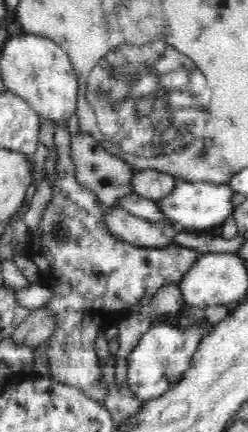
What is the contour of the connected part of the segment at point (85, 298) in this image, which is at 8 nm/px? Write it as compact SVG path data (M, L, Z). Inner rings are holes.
M66 127L55 128L55 178L52 181L52 200L48 204L44 217L38 228L30 230L26 257L31 259L40 269L40 282L50 290L51 296L43 306L53 316L55 330L50 340L48 352L48 365L50 372L56 378L55 382L66 386L78 387L92 400L103 403L107 389L111 384L106 383L102 377L102 366L98 354L94 350L94 342L98 330L106 330L107 326L114 324L118 318L128 314L130 310L138 308L143 296L151 297L162 286L176 283L183 278L183 274L197 261L198 252L192 248L184 248L172 244L168 248L140 248L125 241L118 241L111 234L105 219L109 216L110 206L102 205L95 192L82 185L76 177L76 168L70 158L70 132Z

